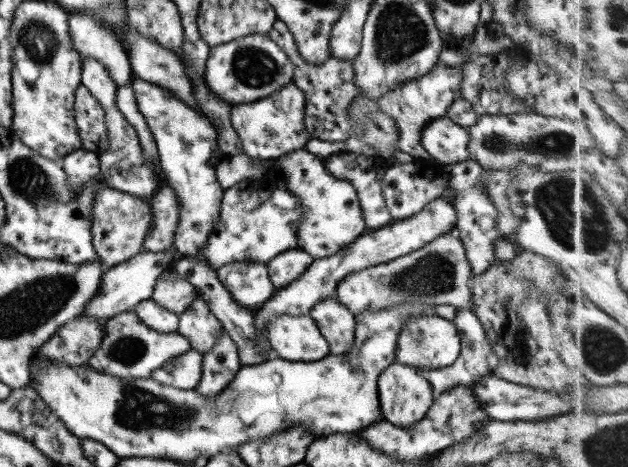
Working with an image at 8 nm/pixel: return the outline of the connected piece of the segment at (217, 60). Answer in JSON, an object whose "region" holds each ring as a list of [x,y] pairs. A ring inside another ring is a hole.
{"region":[[[253,34],[210,47],[204,82],[231,106],[256,101],[293,82],[294,66],[286,52],[268,35]]]}

